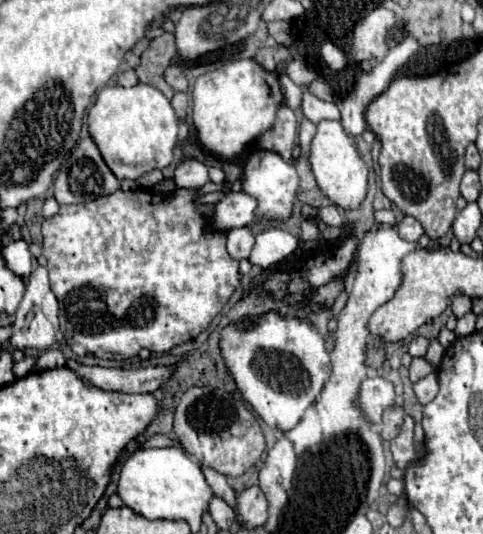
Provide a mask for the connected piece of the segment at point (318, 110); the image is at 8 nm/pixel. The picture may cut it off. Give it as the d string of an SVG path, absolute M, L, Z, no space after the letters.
M304 89L304 93L302 93L300 109L302 109L304 117L310 119L312 123L318 123L322 119L340 119L340 111L338 111L338 107L334 103L320 101L308 89Z

